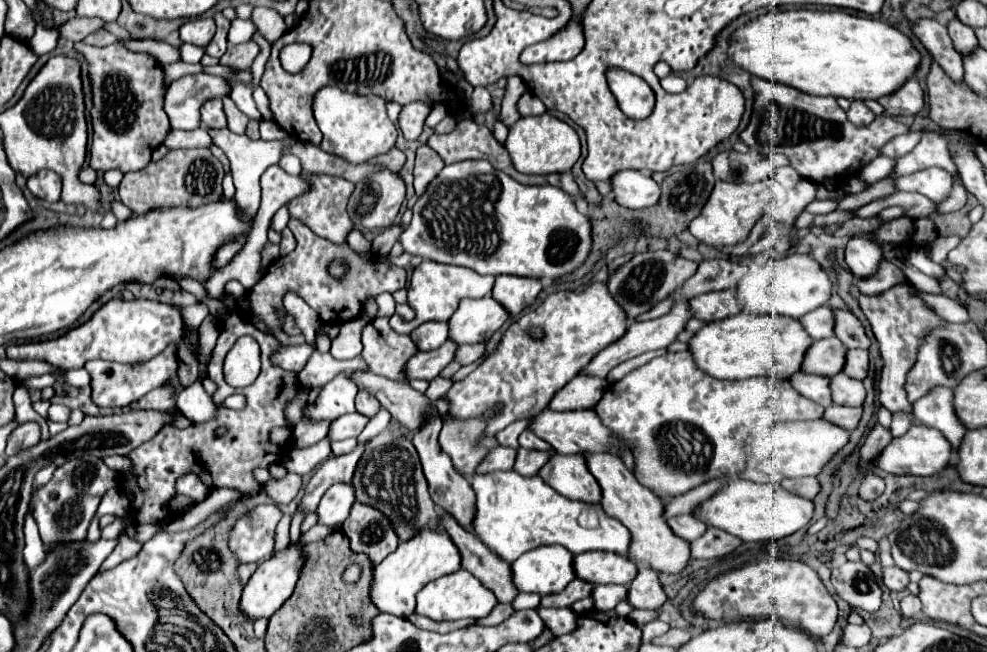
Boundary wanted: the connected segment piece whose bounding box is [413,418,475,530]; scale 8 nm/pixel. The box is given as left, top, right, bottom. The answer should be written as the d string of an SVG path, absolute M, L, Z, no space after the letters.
M431 418L415 436L413 436L413 444L419 452L421 464L423 464L423 472L425 478L429 482L429 492L433 502L447 510L465 530L471 530L471 520L473 520L473 504L475 504L475 494L469 486L469 482L455 470L455 466L451 464L451 458L439 448L439 432L441 432L441 418Z

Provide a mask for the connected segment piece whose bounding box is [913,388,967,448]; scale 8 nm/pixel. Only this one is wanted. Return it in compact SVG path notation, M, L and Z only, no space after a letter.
M931 388L927 396L921 396L913 404L913 418L925 426L937 428L951 442L953 448L959 446L963 434L967 432L955 416L953 392L949 388Z

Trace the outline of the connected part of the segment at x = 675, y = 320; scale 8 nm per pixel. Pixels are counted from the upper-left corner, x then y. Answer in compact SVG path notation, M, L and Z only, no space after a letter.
M687 300L683 302L677 302L669 314L661 316L661 318L655 318L655 320L645 320L645 322L633 322L631 326L627 326L627 332L615 340L615 344L609 344L607 348L603 348L603 352L597 352L595 358L591 358L591 364L587 364L587 368L583 368L583 372L579 374L587 374L587 376L599 376L599 378L605 378L607 372L629 360L629 358L635 358L643 352L649 352L649 350L659 350L659 348L667 348L675 338L677 334L683 330L685 322L691 318L691 312L689 312L689 306L687 306Z

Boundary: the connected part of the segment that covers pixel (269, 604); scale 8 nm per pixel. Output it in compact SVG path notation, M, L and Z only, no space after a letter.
M297 546L279 550L271 560L261 562L243 588L243 596L239 602L239 610L243 612L243 616L247 616L247 620L251 620L251 622L255 622L259 618L271 618L285 604L285 600L293 594L301 564L303 564L303 554L297 550Z

